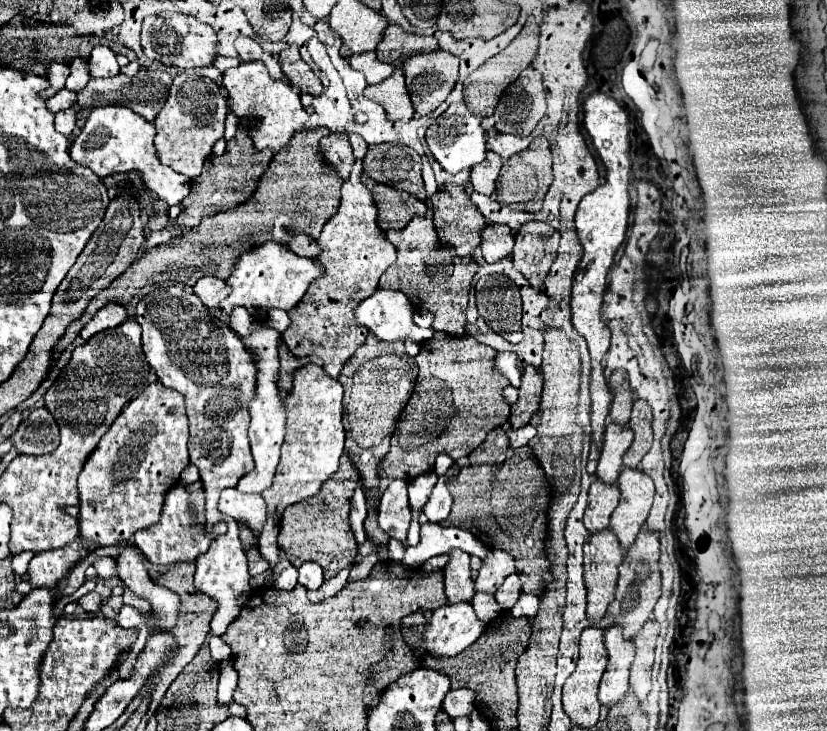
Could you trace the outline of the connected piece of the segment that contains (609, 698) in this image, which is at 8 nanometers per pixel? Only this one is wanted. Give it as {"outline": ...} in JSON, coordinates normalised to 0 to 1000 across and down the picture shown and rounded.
{"outline":[[[735,858],[730,880],[735,891],[735,912],[726,932],[723,959],[728,967],[738,970],[759,945],[759,915],[767,904],[767,882],[752,871],[750,858]]]}

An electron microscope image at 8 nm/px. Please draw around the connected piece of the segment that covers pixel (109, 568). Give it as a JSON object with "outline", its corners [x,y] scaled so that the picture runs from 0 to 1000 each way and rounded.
{"outline":[[[121,762],[121,765],[114,770],[114,776],[116,776],[119,789],[123,789],[123,792],[140,789],[140,765],[135,765],[135,762]]]}

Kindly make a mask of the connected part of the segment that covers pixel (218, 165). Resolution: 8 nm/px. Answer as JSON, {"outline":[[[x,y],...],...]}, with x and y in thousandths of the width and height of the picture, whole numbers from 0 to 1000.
{"outline":[[[285,179],[283,190],[273,196],[273,207],[266,215],[254,215],[247,223],[247,234],[232,245],[230,267],[220,275],[222,286],[213,297],[215,308],[237,311],[244,297],[261,294],[266,289],[276,289],[290,278],[295,278],[310,256],[310,248],[317,242],[326,223],[326,207],[310,207],[305,201],[305,190],[297,179]]]}

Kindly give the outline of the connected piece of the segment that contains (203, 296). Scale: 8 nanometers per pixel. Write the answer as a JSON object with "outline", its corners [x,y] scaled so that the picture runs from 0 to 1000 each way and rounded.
{"outline":[[[244,379],[232,395],[239,404],[239,409],[254,423],[264,423],[266,415],[278,404],[278,393],[264,379]]]}

